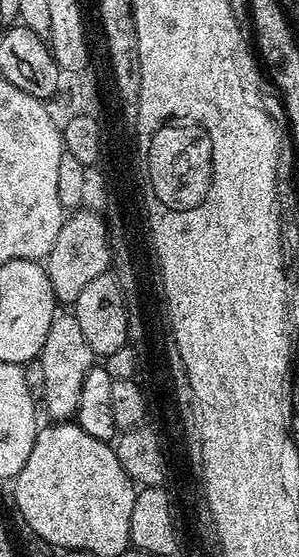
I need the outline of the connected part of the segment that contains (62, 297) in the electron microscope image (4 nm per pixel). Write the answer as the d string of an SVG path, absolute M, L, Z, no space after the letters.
M86 207L70 212L61 222L55 247L51 247L49 256L43 261L58 302L71 303L79 299L79 291L110 268L110 252L111 242L104 218Z

